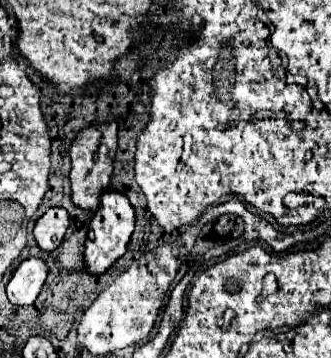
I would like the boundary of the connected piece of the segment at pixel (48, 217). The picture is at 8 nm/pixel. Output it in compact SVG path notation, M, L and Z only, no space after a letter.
M64 208L46 210L34 224L34 236L42 250L54 250L68 228L68 212Z

